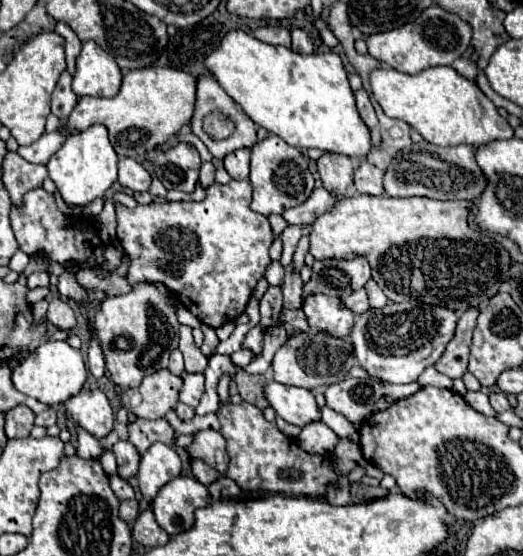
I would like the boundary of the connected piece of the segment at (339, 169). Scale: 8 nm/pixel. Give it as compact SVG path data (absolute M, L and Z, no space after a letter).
M322 154L318 160L318 172L322 178L322 184L328 192L336 192L336 196L344 196L350 192L352 186L352 174L356 168L356 162L344 154Z

